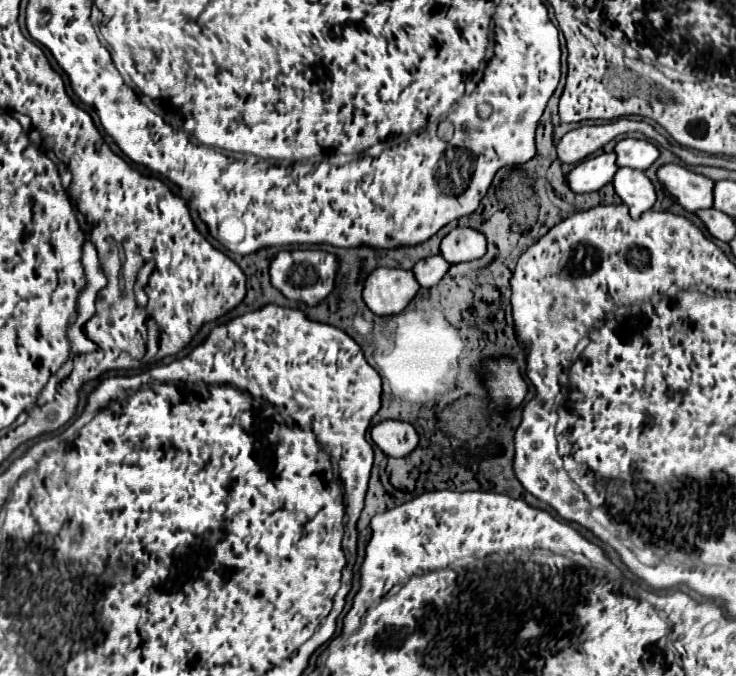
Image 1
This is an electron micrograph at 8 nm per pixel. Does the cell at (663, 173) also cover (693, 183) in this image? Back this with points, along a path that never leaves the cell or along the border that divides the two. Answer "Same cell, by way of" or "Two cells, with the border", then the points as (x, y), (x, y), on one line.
Same cell, by way of (680, 179)

